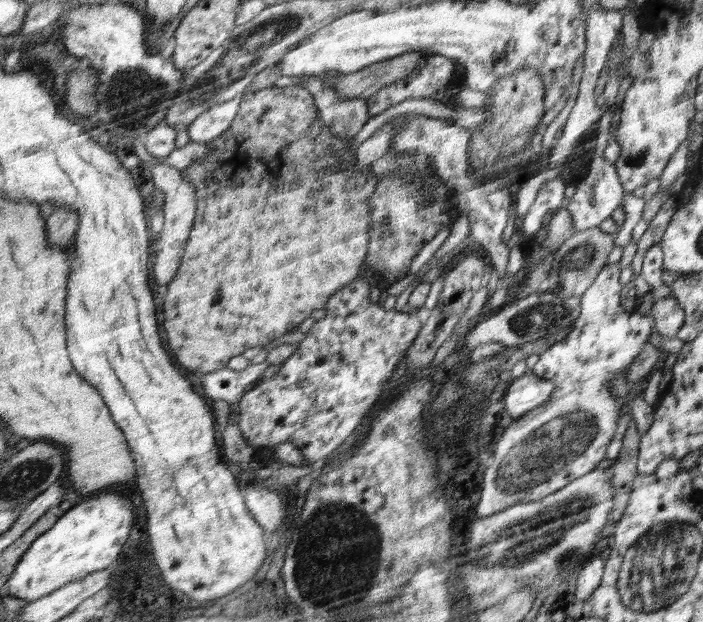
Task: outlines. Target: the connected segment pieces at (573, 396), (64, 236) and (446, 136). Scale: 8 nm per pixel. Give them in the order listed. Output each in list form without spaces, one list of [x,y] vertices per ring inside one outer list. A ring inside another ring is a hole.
[[[620,262],[604,265],[594,282],[579,298],[579,314],[568,325],[571,329],[566,338],[539,355],[538,362],[531,368],[537,377],[555,382],[556,388],[546,402],[514,419],[499,436],[494,452],[488,456],[490,466],[484,472],[482,498],[476,508],[476,516],[479,518],[500,513],[519,502],[532,502],[552,493],[559,493],[564,486],[576,481],[576,478],[587,476],[590,470],[598,466],[596,462],[602,462],[622,414],[622,404],[610,390],[609,382],[619,372],[628,374],[630,365],[649,342],[653,326],[655,327],[651,310],[650,314],[641,315],[636,310],[628,312],[619,304],[623,287],[619,282],[620,271]]]
[[[58,207],[45,219],[45,222],[47,241],[52,247],[64,247],[68,242],[74,240],[79,218],[73,210]]]
[[[416,116],[410,118],[404,126],[399,128],[397,135],[391,142],[392,152],[409,151],[430,154],[436,159],[436,170],[439,177],[452,190],[453,196],[463,192],[468,192],[476,186],[476,181],[470,176],[470,166],[468,166],[468,141],[469,132],[462,126],[457,126],[450,120],[427,118],[426,116]]]

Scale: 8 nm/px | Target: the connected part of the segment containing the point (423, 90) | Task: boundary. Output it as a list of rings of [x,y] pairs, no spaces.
[[[428,53],[428,57],[425,58],[425,65],[415,75],[408,75],[405,79],[397,83],[389,84],[367,98],[369,117],[382,114],[385,110],[388,110],[395,104],[404,102],[404,100],[408,100],[408,98],[424,98],[424,100],[438,99],[440,90],[444,88],[446,92],[446,86],[454,78],[456,78],[454,60],[448,60],[448,58],[440,54]]]

